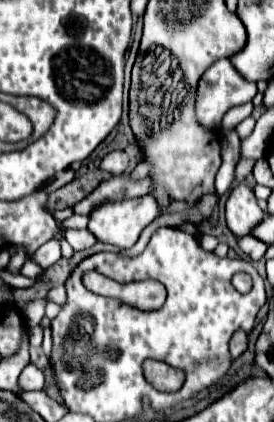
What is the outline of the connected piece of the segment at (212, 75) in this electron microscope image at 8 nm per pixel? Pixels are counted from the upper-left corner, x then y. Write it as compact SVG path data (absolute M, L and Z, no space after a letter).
M224 58L214 62L198 84L198 122L210 130L220 128L222 116L234 106L252 102L256 92L256 84L242 78L230 60Z

